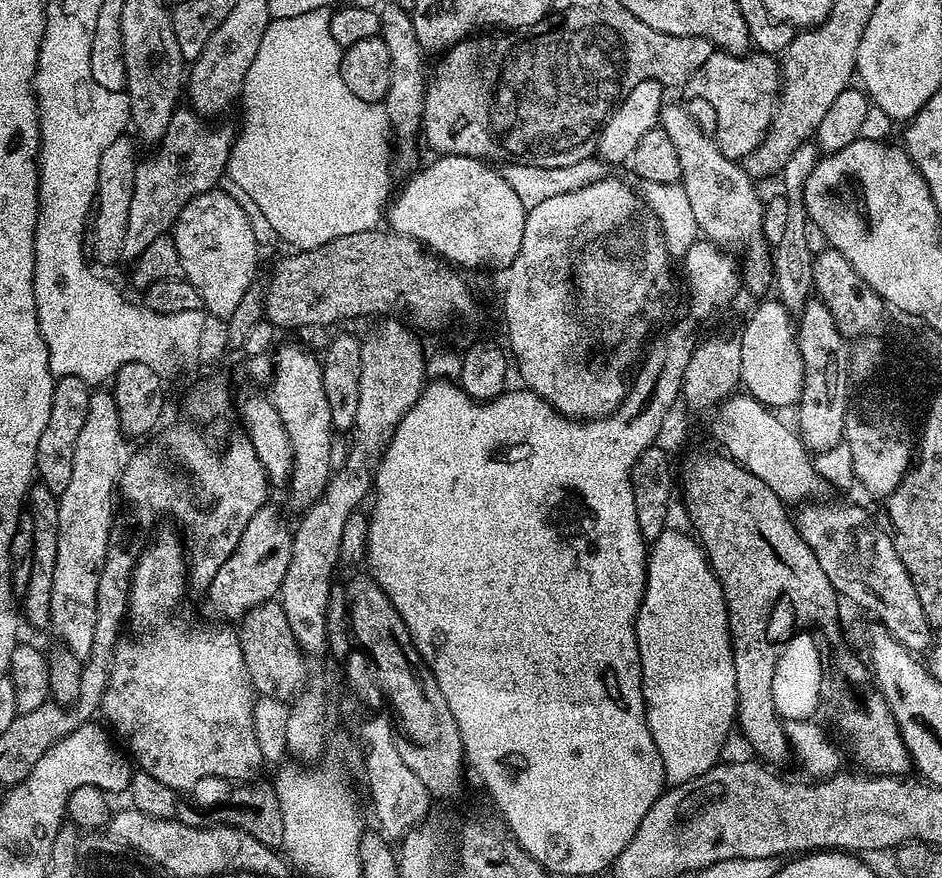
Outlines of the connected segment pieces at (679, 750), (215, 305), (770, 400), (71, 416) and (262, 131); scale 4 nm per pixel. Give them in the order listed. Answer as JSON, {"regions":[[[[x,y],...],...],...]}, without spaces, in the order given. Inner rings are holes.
{"regions":[[[[672,526],[665,527],[663,534],[651,541],[648,552],[648,577],[644,583],[644,600],[640,603],[640,614],[636,617],[636,641],[640,647],[640,669],[644,675],[644,712],[648,716],[648,729],[654,738],[654,746],[662,758],[664,778],[669,785],[685,784],[706,774],[721,759],[720,751],[728,740],[728,731],[733,731],[736,718],[736,679],[732,665],[732,638],[728,634],[728,605],[724,603],[724,587],[704,554],[704,549],[691,535],[683,536]]],[[[225,189],[203,192],[183,207],[172,237],[181,273],[202,296],[204,308],[229,319],[246,290],[253,287],[262,253],[246,211]]],[[[781,302],[762,303],[747,322],[740,334],[742,346],[741,385],[745,391],[757,399],[763,406],[779,410],[784,406],[792,407],[799,401],[804,389],[804,363],[797,346],[798,335],[793,315]]],[[[61,376],[52,385],[50,418],[46,418],[46,430],[42,430],[42,438],[38,438],[36,476],[39,483],[45,484],[58,498],[66,486],[70,486],[70,474],[74,470],[74,446],[78,446],[78,434],[82,434],[92,397],[88,386],[88,380],[75,376]]],[[[327,11],[298,14],[298,18],[282,18],[272,20],[268,25],[266,34],[262,34],[262,46],[258,46],[258,54],[254,63],[250,65],[250,74],[246,74],[242,105],[244,104],[244,129],[238,132],[232,145],[232,153],[228,159],[227,179],[237,184],[254,200],[255,205],[262,210],[267,221],[274,226],[279,239],[285,244],[293,244],[296,250],[317,248],[334,238],[342,238],[346,234],[358,234],[377,227],[380,218],[385,215],[386,205],[389,203],[388,191],[392,188],[392,168],[388,165],[390,160],[390,129],[388,116],[380,104],[367,104],[354,94],[350,94],[350,86],[340,73],[340,57],[342,49],[338,42],[334,42],[334,34],[330,34],[331,15]]]]}

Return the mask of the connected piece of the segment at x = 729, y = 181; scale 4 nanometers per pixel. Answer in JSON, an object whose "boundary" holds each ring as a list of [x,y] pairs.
{"boundary":[[[665,103],[660,110],[659,127],[666,130],[670,142],[677,151],[678,162],[682,165],[681,187],[686,190],[686,198],[690,202],[690,210],[694,214],[694,222],[697,229],[711,243],[724,250],[732,248],[744,248],[744,264],[742,260],[742,284],[745,289],[749,288],[757,298],[763,297],[763,292],[770,288],[770,281],[773,279],[772,256],[769,245],[764,241],[764,205],[765,201],[760,200],[759,194],[754,190],[753,177],[737,162],[732,161],[722,154],[715,139],[708,133],[680,106]]]}

